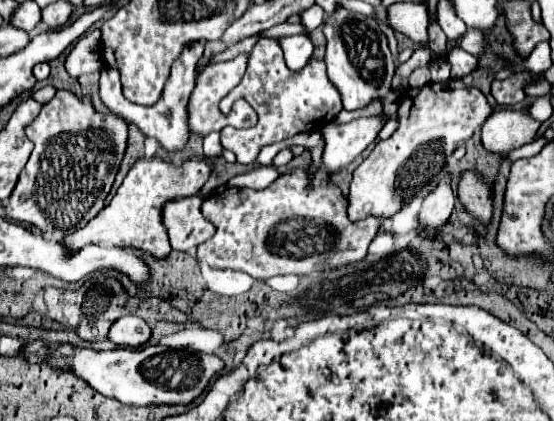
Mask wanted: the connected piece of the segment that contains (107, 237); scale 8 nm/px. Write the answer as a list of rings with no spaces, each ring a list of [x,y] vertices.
[[[204,154],[190,156],[180,166],[176,166],[174,162],[166,162],[158,156],[140,158],[130,168],[128,176],[124,178],[112,202],[92,222],[88,222],[86,228],[76,230],[72,236],[68,236],[64,244],[70,250],[78,250],[86,244],[102,242],[120,248],[140,248],[150,252],[154,258],[166,258],[170,254],[170,244],[168,244],[166,226],[162,224],[164,204],[172,198],[198,194],[202,186],[208,182],[212,170],[214,170],[214,160]]]

